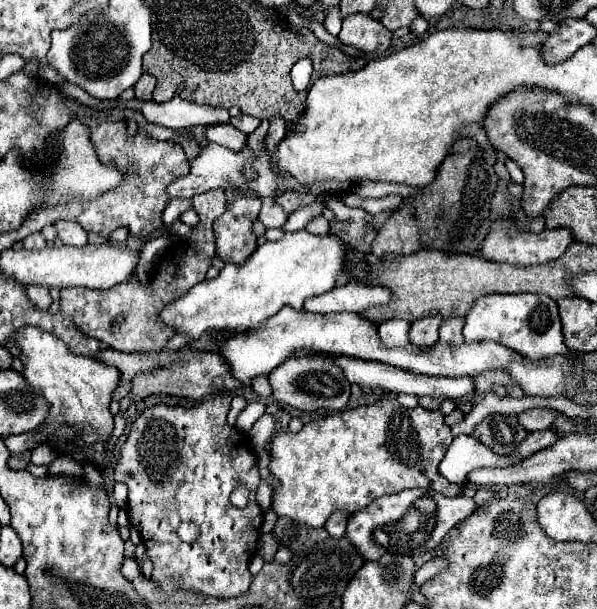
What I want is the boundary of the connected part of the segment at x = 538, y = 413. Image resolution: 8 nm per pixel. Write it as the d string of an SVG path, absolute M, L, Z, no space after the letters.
M533 408L533 410L525 410L519 414L519 422L527 432L547 430L551 428L553 420L555 420L555 412L549 408Z

